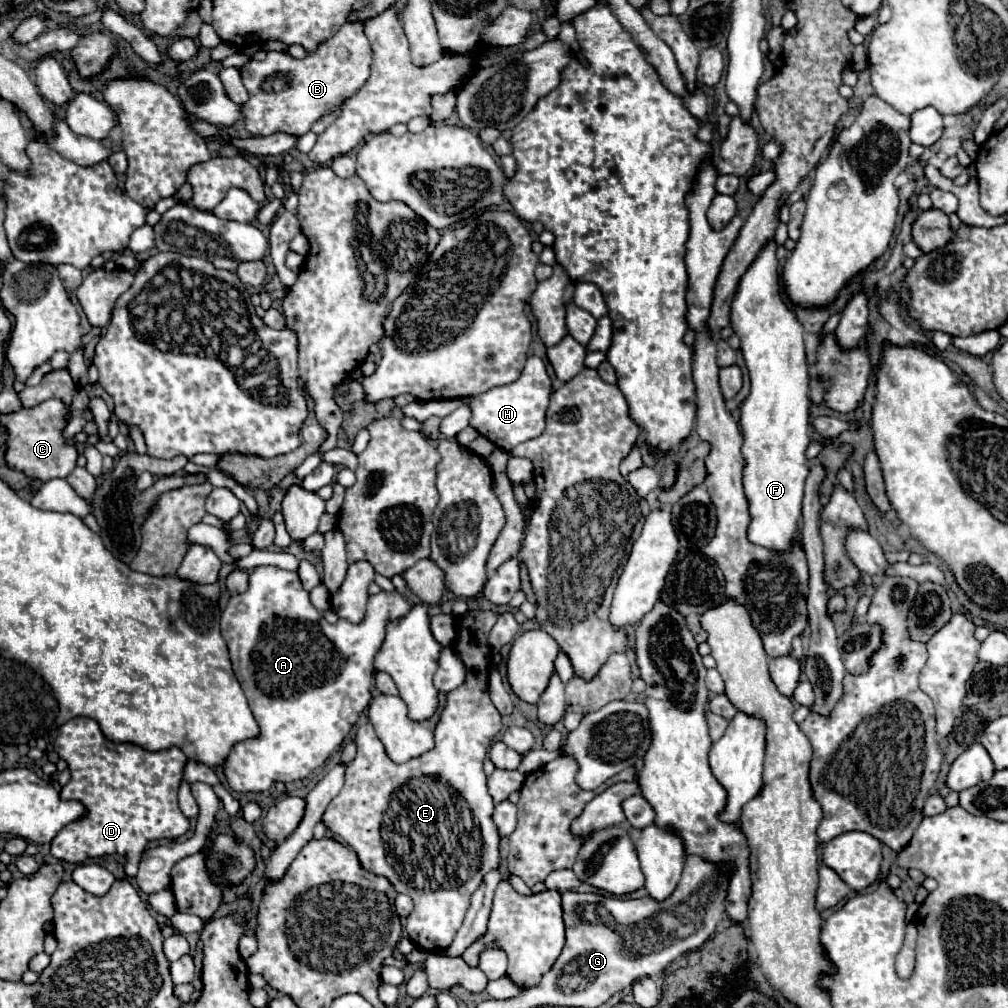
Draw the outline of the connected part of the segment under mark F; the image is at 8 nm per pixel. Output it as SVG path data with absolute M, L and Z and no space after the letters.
M771 241L741 277L731 305L731 327L741 339L751 377L751 393L741 405L739 421L745 459L743 489L751 515L747 539L771 551L789 551L799 531L803 485L809 475L805 451L811 443L811 399L803 327L781 299L775 249Z

